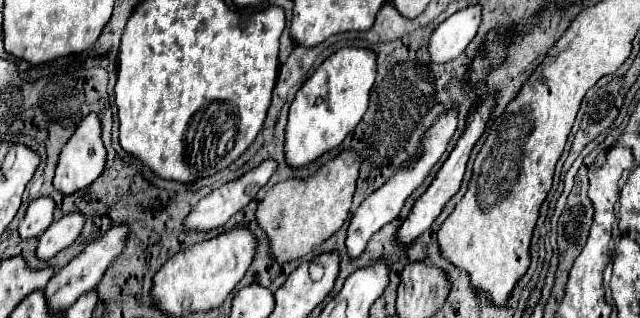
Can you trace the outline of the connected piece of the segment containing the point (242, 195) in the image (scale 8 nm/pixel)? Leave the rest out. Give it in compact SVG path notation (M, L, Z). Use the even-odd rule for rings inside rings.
M265 160L265 162L261 162L257 168L253 168L253 170L247 172L245 176L241 176L239 180L227 182L227 184L223 184L221 188L213 190L207 198L203 198L203 200L191 210L191 214L185 216L183 228L185 228L187 232L211 232L211 230L223 226L233 214L237 214L241 208L245 208L245 206L255 198L255 194L259 192L259 188L267 184L267 180L271 178L273 172L275 172L275 162L273 162L273 160Z

